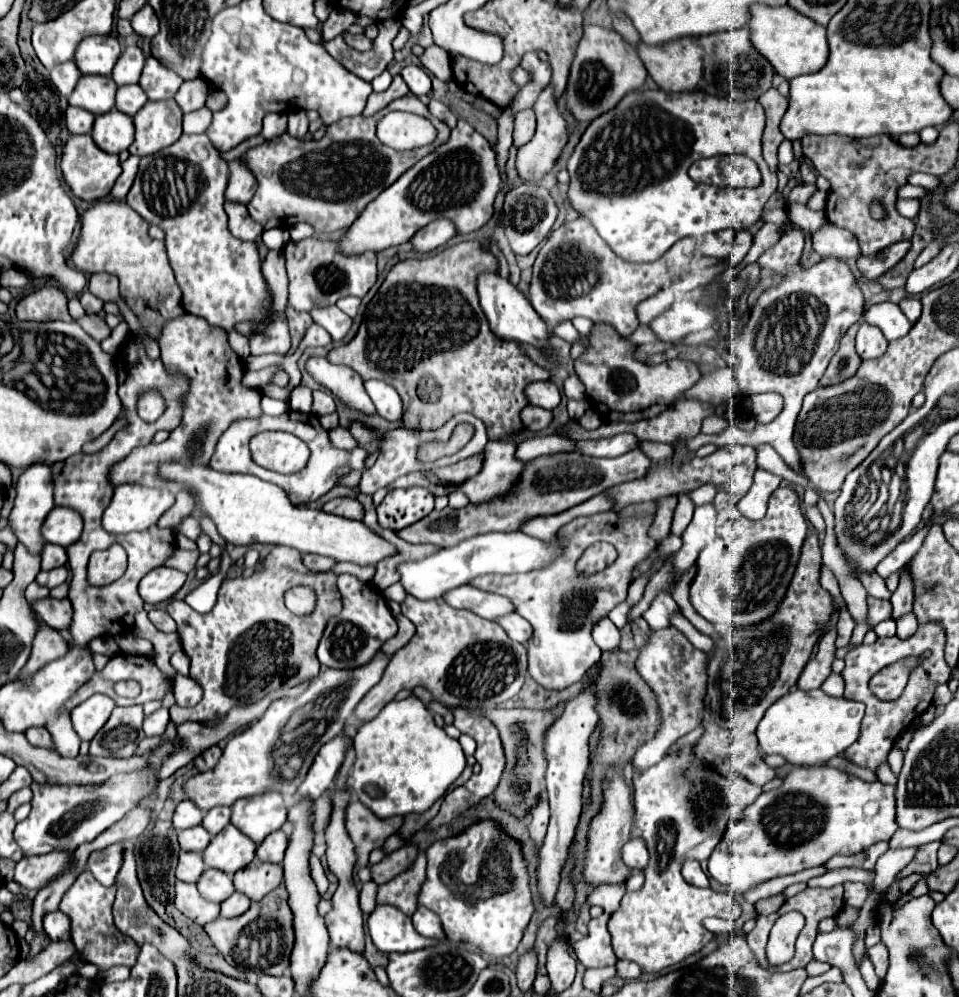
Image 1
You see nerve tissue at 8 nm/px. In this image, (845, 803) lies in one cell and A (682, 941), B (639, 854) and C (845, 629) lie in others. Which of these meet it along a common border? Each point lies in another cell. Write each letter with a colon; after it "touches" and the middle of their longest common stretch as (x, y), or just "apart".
A: touches (735, 821)
B: apart
C: apart

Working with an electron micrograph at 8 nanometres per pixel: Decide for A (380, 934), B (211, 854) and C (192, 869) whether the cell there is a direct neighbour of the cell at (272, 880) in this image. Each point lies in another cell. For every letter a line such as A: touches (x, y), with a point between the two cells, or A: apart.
A: apart
B: touches (241, 869)
C: apart

